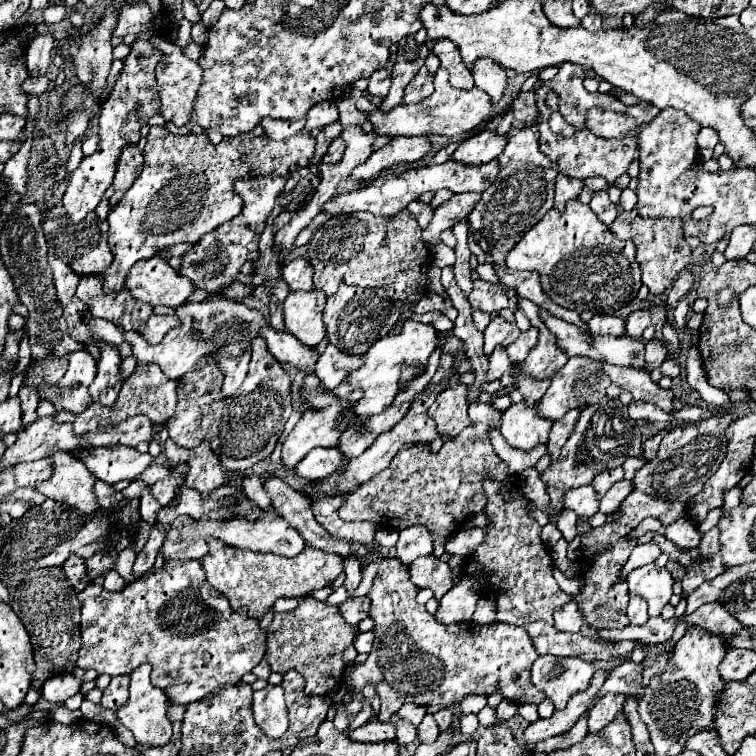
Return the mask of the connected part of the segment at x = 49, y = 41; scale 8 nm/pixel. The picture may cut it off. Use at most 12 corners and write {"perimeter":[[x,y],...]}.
{"perimeter":[[53,29],[39,33],[25,51],[31,77],[45,75],[55,45]]}

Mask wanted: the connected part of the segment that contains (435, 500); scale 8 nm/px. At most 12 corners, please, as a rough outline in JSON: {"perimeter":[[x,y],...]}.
{"perimeter":[[503,413],[475,425],[431,453],[401,447],[343,501],[345,521],[447,539],[485,508],[483,479],[511,481],[489,431]]}

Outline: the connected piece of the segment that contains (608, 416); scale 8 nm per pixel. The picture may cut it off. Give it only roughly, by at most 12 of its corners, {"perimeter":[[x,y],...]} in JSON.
{"perimeter":[[617,399],[581,411],[557,463],[539,473],[549,523],[569,489],[641,457],[641,431]]}

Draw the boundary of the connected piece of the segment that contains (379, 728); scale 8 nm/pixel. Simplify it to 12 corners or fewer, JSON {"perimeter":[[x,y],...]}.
{"perimeter":[[369,721],[349,735],[351,741],[395,741],[395,725]]}

